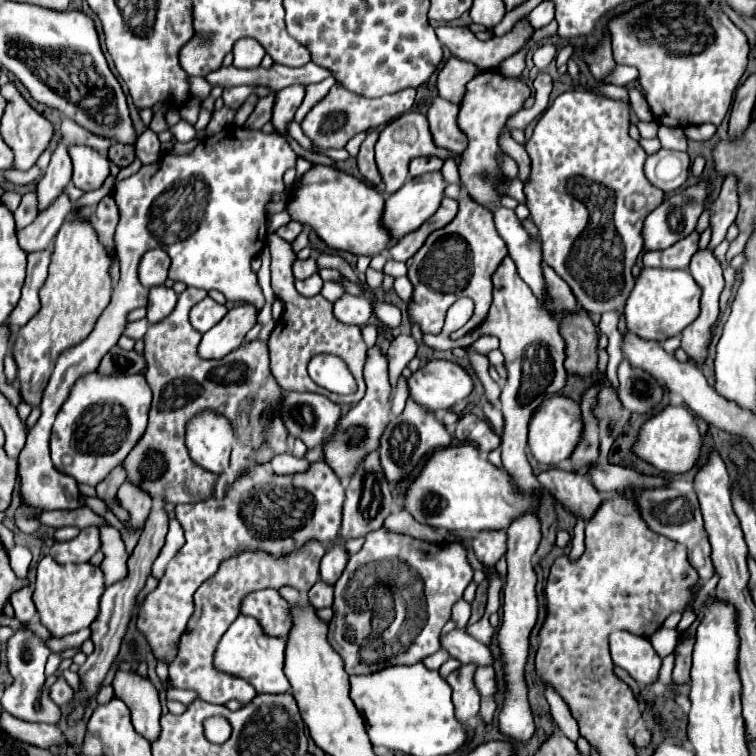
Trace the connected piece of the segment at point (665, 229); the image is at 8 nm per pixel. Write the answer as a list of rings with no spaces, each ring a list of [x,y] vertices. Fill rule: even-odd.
[[[704,184],[668,196],[644,222],[644,250],[664,250],[692,234],[704,198]]]

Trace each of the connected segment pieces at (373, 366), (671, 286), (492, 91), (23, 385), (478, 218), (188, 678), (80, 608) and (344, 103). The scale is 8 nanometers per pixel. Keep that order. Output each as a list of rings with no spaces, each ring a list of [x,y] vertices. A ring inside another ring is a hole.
[[[378,346],[368,348],[368,352],[366,352],[364,378],[366,378],[366,384],[368,384],[366,396],[360,400],[360,404],[356,404],[348,414],[342,416],[334,438],[324,444],[326,462],[334,468],[334,472],[340,476],[340,480],[348,480],[352,476],[352,470],[356,470],[356,466],[364,460],[364,456],[378,448],[380,434],[384,432],[384,426],[388,424],[392,388],[390,388],[390,382],[388,382],[388,360],[380,352]]]
[[[642,268],[636,278],[636,284],[624,306],[624,320],[628,330],[638,334],[644,340],[664,342],[672,336],[678,336],[686,326],[696,320],[700,312],[700,286],[688,270],[664,270],[664,268]]]
[[[488,70],[480,72],[466,86],[466,96],[460,106],[458,122],[460,122],[460,128],[468,134],[468,150],[462,152],[462,162],[460,162],[458,170],[460,170],[460,178],[466,186],[466,190],[470,192],[470,196],[476,202],[500,202],[494,180],[482,180],[482,174],[488,174],[490,178],[500,174],[500,166],[496,162],[496,156],[502,154],[502,150],[498,148],[500,130],[506,124],[506,120],[522,108],[522,104],[528,96],[530,96],[530,88],[522,80],[518,80],[518,78],[512,80],[498,72],[488,72]]]
[[[74,212],[56,236],[48,278],[40,290],[42,308],[38,310],[36,318],[30,318],[28,324],[24,324],[12,336],[12,356],[18,366],[16,380],[20,382],[20,392],[26,404],[40,406],[42,392],[54,370],[56,358],[64,350],[80,344],[92,332],[96,318],[108,306],[112,294],[108,262],[110,258],[104,254],[96,232],[88,226],[88,222],[84,222],[80,212]]]
[[[462,196],[458,216],[448,226],[432,232],[426,238],[424,246],[406,262],[408,278],[414,286],[410,318],[422,328],[424,334],[440,334],[446,310],[458,298],[466,296],[474,302],[474,314],[460,330],[452,332],[450,338],[458,340],[470,330],[478,328],[484,322],[492,304],[492,274],[506,254],[506,244],[494,226],[494,214],[478,206],[470,198]]]
[[[308,540],[306,546],[300,546],[298,550],[292,550],[284,556],[270,556],[264,550],[244,550],[236,554],[234,558],[228,558],[220,564],[218,572],[208,578],[194,594],[196,610],[192,618],[188,620],[186,632],[180,640],[180,650],[176,658],[170,664],[170,678],[176,688],[188,688],[200,694],[202,700],[210,704],[226,704],[228,700],[238,700],[240,704],[248,704],[256,690],[248,686],[246,682],[240,682],[240,678],[228,678],[228,674],[220,674],[218,670],[212,670],[212,650],[216,650],[216,642],[222,638],[222,634],[228,630],[228,626],[238,618],[240,614],[240,602],[246,594],[262,588],[280,588],[284,584],[298,588],[300,592],[308,592],[318,582],[318,566],[324,556],[324,546],[320,542]]]
[[[44,556],[38,562],[38,576],[34,584],[32,600],[36,604],[40,622],[48,628],[54,638],[74,634],[82,628],[88,628],[98,616],[100,594],[106,590],[104,574],[100,568],[90,562],[84,564],[58,564],[52,556]]]
[[[332,86],[328,96],[320,100],[302,120],[302,132],[312,140],[312,144],[320,150],[328,148],[344,148],[352,136],[356,136],[362,130],[378,128],[382,124],[392,122],[394,118],[410,112],[416,98],[416,90],[408,88],[406,92],[384,96],[384,98],[360,98],[356,94],[348,94],[348,90],[340,90],[340,86]]]

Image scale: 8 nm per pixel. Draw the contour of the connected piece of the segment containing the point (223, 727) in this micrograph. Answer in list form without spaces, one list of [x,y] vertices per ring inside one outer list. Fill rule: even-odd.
[[[208,718],[208,722],[204,726],[206,726],[204,728],[206,738],[210,742],[226,742],[230,738],[232,728],[228,726],[228,722],[224,718]]]

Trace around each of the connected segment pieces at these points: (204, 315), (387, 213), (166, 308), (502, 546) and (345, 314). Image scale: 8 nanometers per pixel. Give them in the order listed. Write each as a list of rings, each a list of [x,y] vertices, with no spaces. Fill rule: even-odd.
[[[204,298],[202,302],[198,302],[192,310],[190,310],[190,324],[194,326],[194,330],[198,330],[200,334],[208,332],[214,324],[218,324],[224,314],[228,312],[226,306],[214,302],[212,298]]]
[[[432,172],[432,174],[424,174],[420,178],[412,178],[408,180],[398,192],[394,192],[386,204],[384,204],[384,214],[380,224],[388,230],[392,242],[398,242],[402,236],[414,232],[416,228],[420,228],[420,224],[424,224],[440,206],[442,200],[442,192],[446,188],[446,182],[442,178],[440,172]]]
[[[166,286],[150,288],[148,306],[146,306],[148,322],[152,324],[152,322],[160,322],[160,318],[166,318],[174,310],[176,298],[178,296],[176,296],[176,292],[172,288],[166,288]]]
[[[482,530],[472,538],[470,544],[482,564],[494,566],[498,558],[506,554],[506,530]]]
[[[340,296],[336,302],[334,302],[334,308],[332,308],[334,316],[344,322],[344,324],[356,324],[356,326],[364,326],[368,324],[368,318],[370,318],[370,302],[368,298],[364,296]]]

